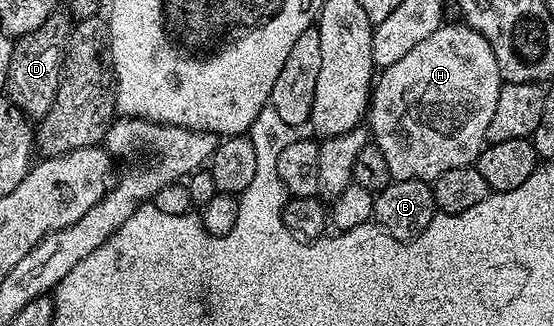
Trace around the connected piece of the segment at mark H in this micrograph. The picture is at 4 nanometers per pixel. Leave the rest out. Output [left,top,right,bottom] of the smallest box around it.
[367,22,503,181]

